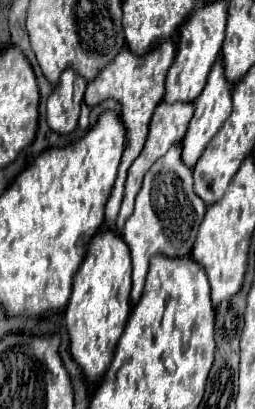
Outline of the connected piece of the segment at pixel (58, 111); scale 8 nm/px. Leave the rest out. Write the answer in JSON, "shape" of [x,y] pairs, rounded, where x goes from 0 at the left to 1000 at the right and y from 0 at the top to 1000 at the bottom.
{"shape":[[[251,171],[235,205],[212,215],[180,259],[180,293],[204,323],[275,328],[298,318],[337,210],[345,200],[290,171]]]}

